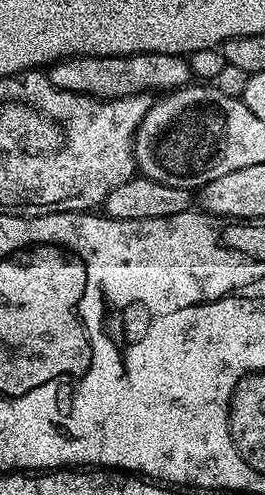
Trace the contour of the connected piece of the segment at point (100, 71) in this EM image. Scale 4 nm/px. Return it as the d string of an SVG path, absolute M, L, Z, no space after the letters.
M130 54L129 56L85 56L62 58L46 67L46 76L57 88L77 92L90 98L124 98L147 94L151 90L170 92L180 90L192 81L191 69L182 54Z

